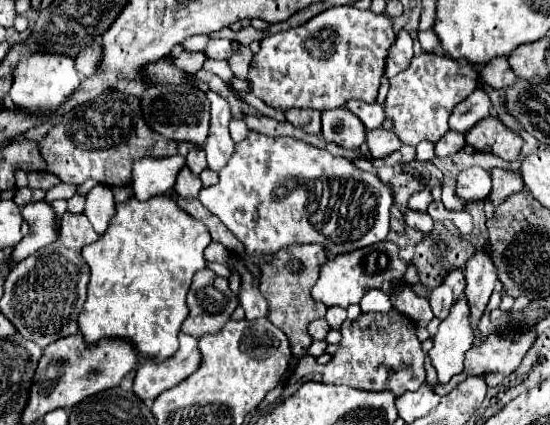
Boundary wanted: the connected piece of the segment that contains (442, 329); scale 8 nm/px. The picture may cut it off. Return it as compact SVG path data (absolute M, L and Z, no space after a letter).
M460 298L458 304L452 306L450 316L440 322L436 344L428 352L432 366L438 372L440 384L448 384L454 374L462 372L464 354L474 344L474 334L470 334L468 320L468 302Z

